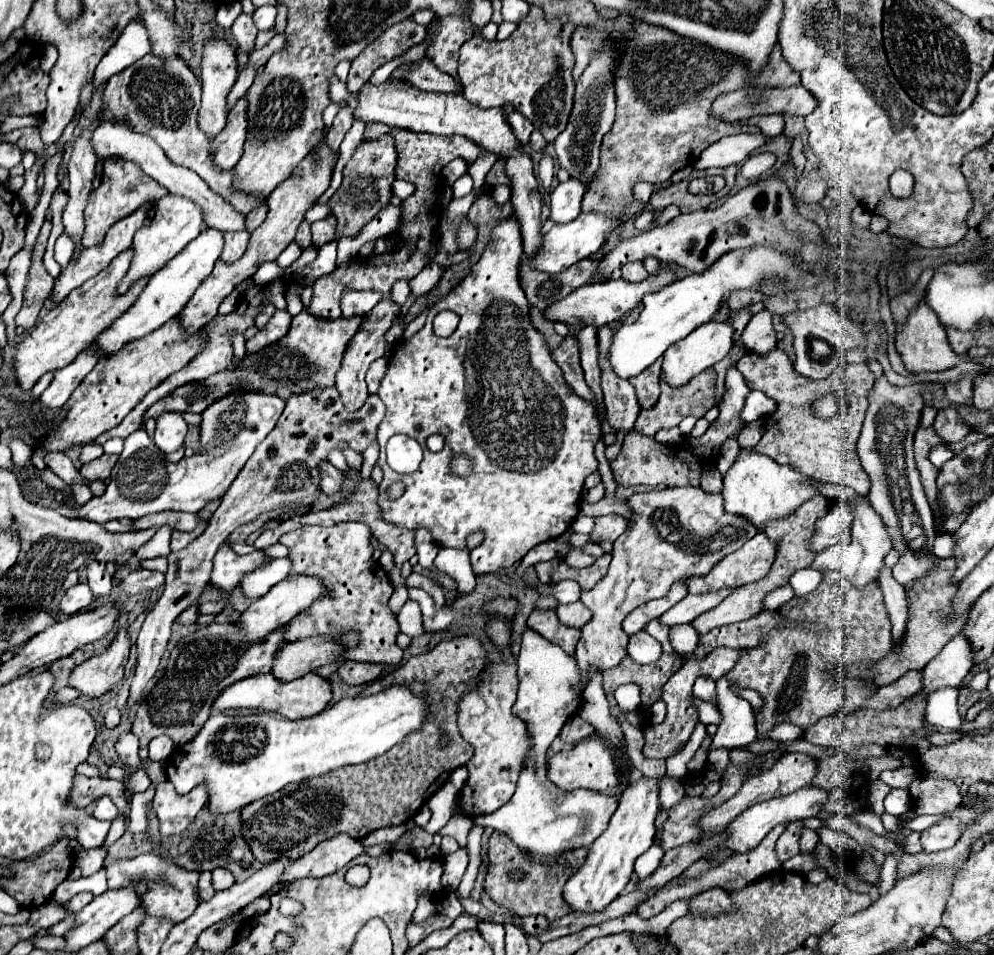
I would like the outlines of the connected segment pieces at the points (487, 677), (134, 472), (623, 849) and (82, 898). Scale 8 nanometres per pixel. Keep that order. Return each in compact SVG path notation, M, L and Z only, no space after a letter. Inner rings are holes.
M492 663L484 669L484 685L480 689L472 689L472 693L464 693L460 697L458 709L458 729L462 737L474 747L474 757L466 763L470 777L460 791L460 807L464 813L480 815L492 813L500 809L514 793L518 775L524 765L524 757L530 747L530 739L526 733L524 721L520 721L512 713L512 705L516 701L516 663Z
M234 393L220 399L202 413L204 435L200 451L194 457L180 459L178 463L167 461L166 455L157 448L144 429L135 431L124 441L124 451L112 469L106 493L78 507L78 517L106 523L122 517L140 519L144 515L168 509L198 513L210 499L222 497L224 491L228 491L254 449L274 429L284 405L286 403L280 397L264 393ZM210 433L212 439L208 437Z
M642 777L624 789L608 829L590 845L586 861L564 885L562 897L572 911L600 913L622 893L634 873L634 861L654 843L654 819L658 811L658 779Z
M81 892L76 894L70 901L64 904L64 907L70 912L77 913L81 911L92 899L93 894L90 892Z

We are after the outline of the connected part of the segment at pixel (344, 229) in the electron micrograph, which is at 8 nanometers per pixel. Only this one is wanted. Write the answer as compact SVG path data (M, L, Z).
M392 135L378 137L376 141L362 141L356 147L352 159L344 165L342 185L338 187L338 191L328 201L330 215L334 215L336 221L338 221L338 225L336 225L336 241L342 239L342 237L356 237L360 233L360 229L368 221L372 221L372 217L376 217L376 213L380 209L390 205L392 181L396 179L394 177L396 159L398 157L396 157Z

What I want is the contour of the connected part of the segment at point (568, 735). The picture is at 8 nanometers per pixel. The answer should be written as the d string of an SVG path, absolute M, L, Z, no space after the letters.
M578 715L570 717L564 725L564 729L560 731L560 739L566 743L578 743L582 739L588 739L594 735L594 727L588 725L586 721L582 721Z

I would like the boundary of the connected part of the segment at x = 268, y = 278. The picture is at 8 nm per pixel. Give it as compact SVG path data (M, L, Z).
M269 261L263 263L258 271L252 276L253 281L258 285L268 285L276 277L283 275L284 271L281 269L276 261Z

